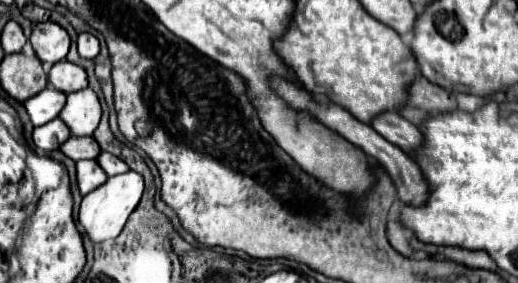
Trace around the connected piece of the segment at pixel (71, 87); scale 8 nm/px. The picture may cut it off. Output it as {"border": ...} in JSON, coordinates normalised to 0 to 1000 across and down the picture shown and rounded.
{"border":[[[114,216],[98,237],[95,251],[95,293],[122,322],[122,329],[141,329],[153,314],[164,314],[172,300],[168,286],[168,251],[149,230],[149,223],[133,223],[133,216]]]}

